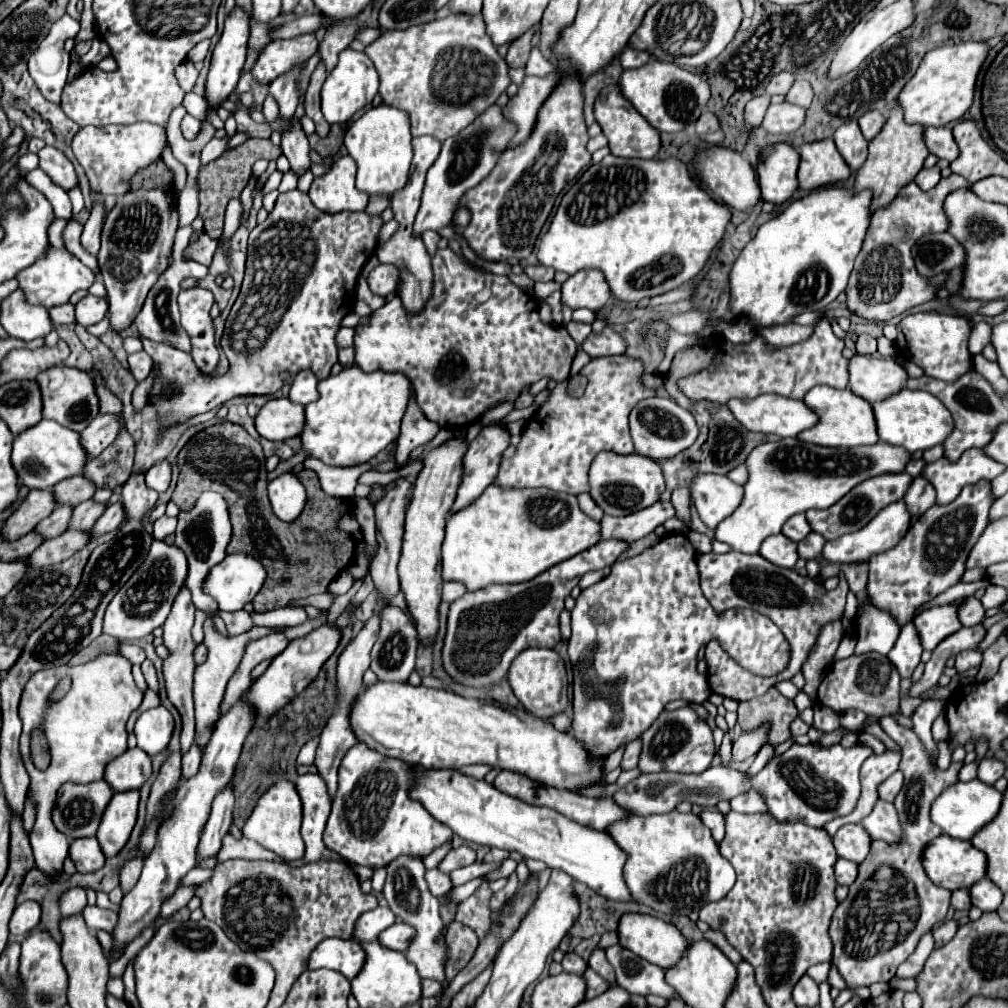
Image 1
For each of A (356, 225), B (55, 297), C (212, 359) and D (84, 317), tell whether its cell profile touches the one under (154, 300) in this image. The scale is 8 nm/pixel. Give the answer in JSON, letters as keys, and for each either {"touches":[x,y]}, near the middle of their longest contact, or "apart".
{"A":{"touches":[165,342]},"B":"apart","C":{"touches":[181,323]},"D":"apart"}

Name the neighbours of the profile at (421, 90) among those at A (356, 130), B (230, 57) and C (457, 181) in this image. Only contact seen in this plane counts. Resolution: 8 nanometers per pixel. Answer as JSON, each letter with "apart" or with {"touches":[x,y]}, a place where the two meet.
{"A":{"touches":[406,115]},"B":"apart","C":{"touches":[468,124]}}

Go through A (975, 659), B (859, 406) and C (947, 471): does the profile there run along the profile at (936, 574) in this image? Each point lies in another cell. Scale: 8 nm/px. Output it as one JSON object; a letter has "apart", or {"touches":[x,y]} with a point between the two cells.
{"A":"apart","B":"apart","C":{"touches":[961,491]}}

